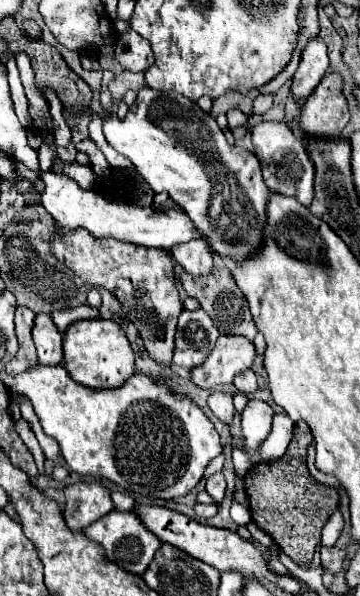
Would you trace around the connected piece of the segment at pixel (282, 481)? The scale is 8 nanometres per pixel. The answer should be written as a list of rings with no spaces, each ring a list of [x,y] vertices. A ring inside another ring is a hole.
[[[297,422],[293,436],[299,436],[301,440],[293,440],[289,452],[281,460],[253,466],[245,474],[243,482],[253,522],[265,530],[295,564],[307,566],[321,542],[325,522],[339,504],[339,494],[335,488],[319,484],[307,470],[307,448],[313,442],[309,426],[305,422]]]

